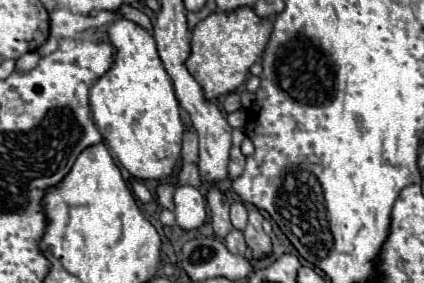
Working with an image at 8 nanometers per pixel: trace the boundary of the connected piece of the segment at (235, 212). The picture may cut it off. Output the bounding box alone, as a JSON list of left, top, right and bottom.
[230,202,248,230]

